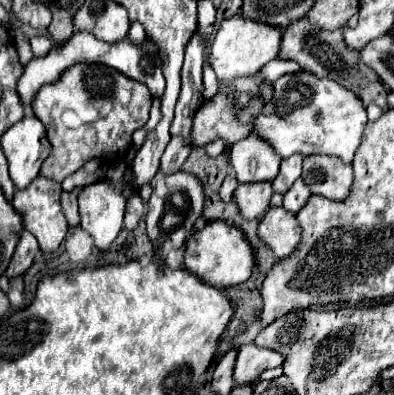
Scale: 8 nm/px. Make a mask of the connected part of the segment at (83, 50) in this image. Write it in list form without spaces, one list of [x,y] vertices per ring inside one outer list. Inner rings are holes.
[[[74,33],[62,47],[60,45],[54,45],[48,55],[34,57],[26,65],[26,69],[24,69],[24,73],[22,73],[20,81],[18,81],[18,97],[20,97],[22,105],[24,107],[30,107],[32,101],[34,101],[34,97],[36,97],[36,93],[38,93],[38,89],[42,89],[44,85],[50,85],[52,81],[58,81],[60,79],[60,73],[64,73],[64,69],[68,69],[68,67],[72,67],[72,65],[76,65],[80,61],[84,61],[84,63],[102,63],[102,65],[108,65],[112,69],[118,69],[120,73],[132,77],[134,81],[140,81],[144,85],[148,85],[152,97],[160,97],[164,93],[166,81],[164,81],[164,75],[160,71],[158,51],[156,51],[156,47],[148,39],[140,47],[134,47],[126,39],[110,45],[110,43],[98,41],[90,33]]]

